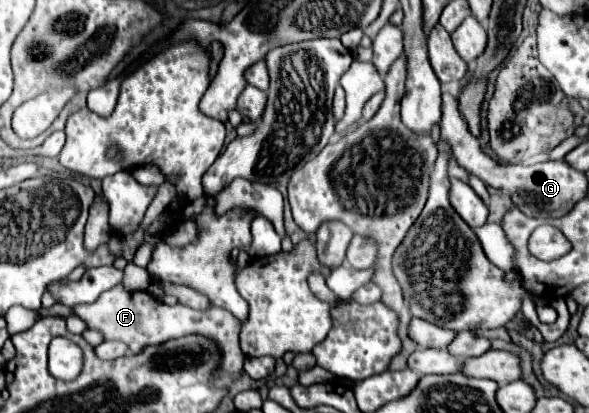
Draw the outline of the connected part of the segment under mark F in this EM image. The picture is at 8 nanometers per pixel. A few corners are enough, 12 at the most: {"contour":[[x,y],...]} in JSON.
{"contour":[[122,284],[72,312],[130,354],[198,334],[218,342],[216,376],[240,374],[228,310],[168,306]]}

